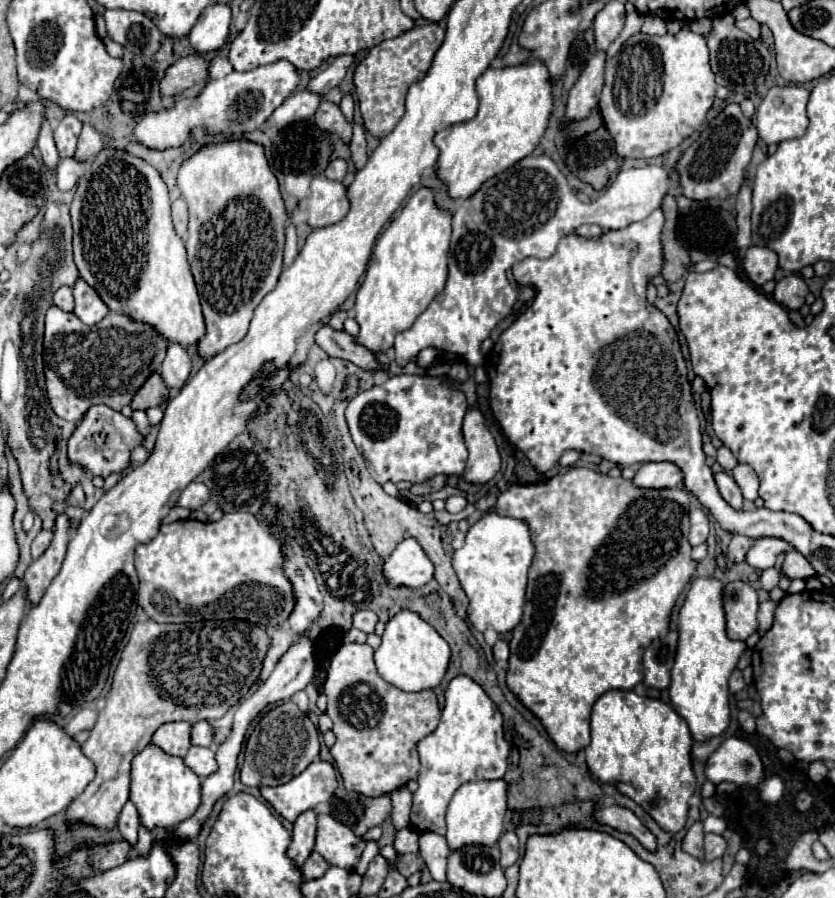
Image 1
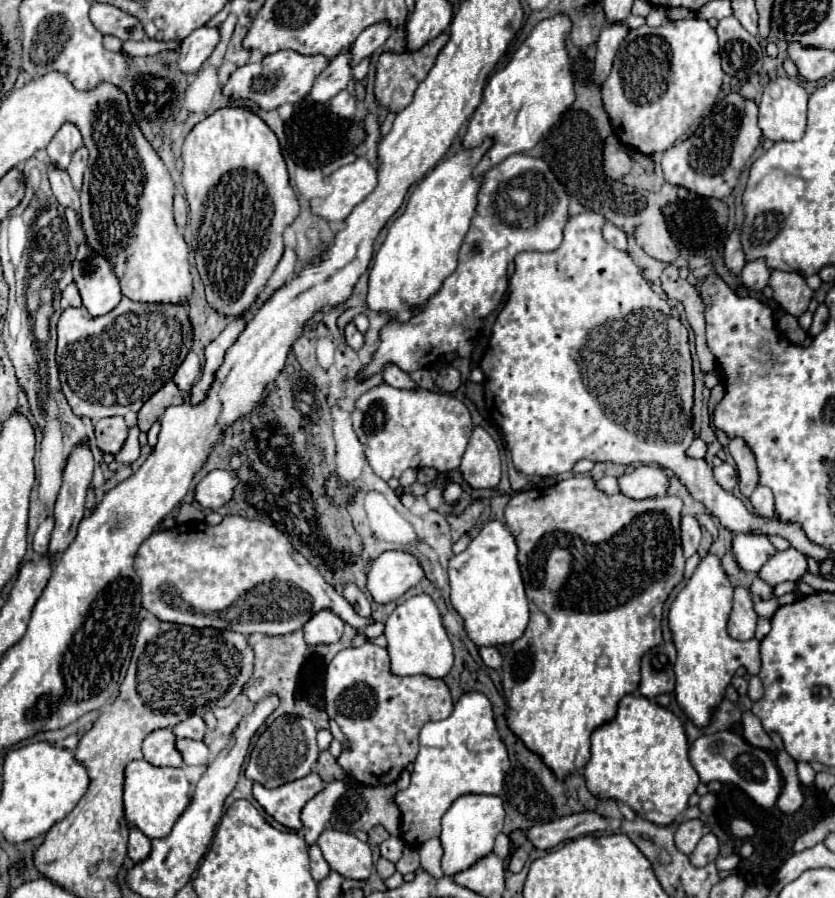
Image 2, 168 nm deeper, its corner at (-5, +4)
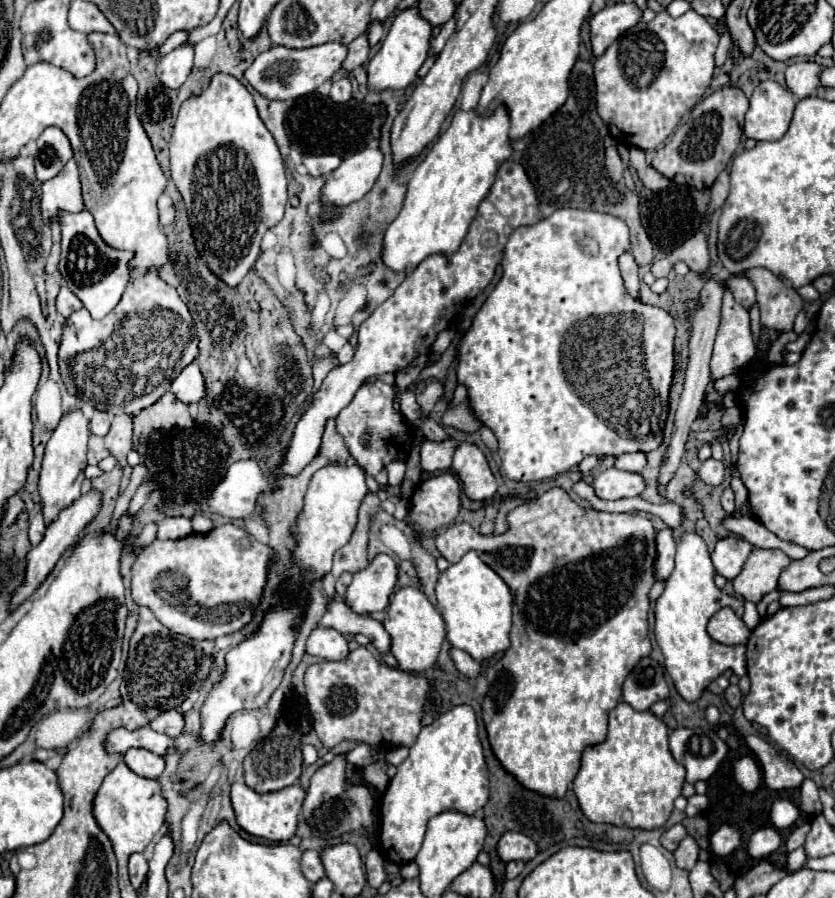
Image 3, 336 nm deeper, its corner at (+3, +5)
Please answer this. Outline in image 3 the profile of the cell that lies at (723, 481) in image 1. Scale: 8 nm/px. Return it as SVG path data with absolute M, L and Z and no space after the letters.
M709 458L709 460L705 460L705 462L701 464L701 468L699 468L697 474L699 474L699 478L701 478L705 484L709 484L709 486L719 486L719 484L723 482L723 478L725 478L725 466L723 466L721 460Z

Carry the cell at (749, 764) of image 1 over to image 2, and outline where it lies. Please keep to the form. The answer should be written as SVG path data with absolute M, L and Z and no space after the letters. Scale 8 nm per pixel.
M717 731L695 739L689 745L689 761L695 767L701 783L709 783L709 781L735 783L761 807L773 807L781 793L781 785L783 785L781 773L773 763L771 755L763 749L749 745L745 739L741 739L731 731Z

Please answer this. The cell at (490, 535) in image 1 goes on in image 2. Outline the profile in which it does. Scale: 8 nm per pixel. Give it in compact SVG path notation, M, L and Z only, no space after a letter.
M489 521L477 537L471 539L467 549L449 561L451 605L465 621L467 637L477 647L497 647L517 641L529 621L529 605L517 565L515 537L507 525Z

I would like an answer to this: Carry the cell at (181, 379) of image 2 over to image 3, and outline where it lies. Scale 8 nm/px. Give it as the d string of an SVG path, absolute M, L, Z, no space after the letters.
M193 362L189 366L183 368L183 372L173 380L171 384L171 392L185 404L197 402L205 396L205 384L203 384L203 376L199 372L199 366Z

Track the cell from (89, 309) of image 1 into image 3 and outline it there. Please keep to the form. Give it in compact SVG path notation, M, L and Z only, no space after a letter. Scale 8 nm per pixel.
M87 210L81 212L59 212L61 222L61 262L59 270L63 280L67 282L69 290L83 302L93 318L107 316L119 302L127 282L129 282L129 268L127 262L133 258L133 252L123 252L107 246L95 224L93 216Z

